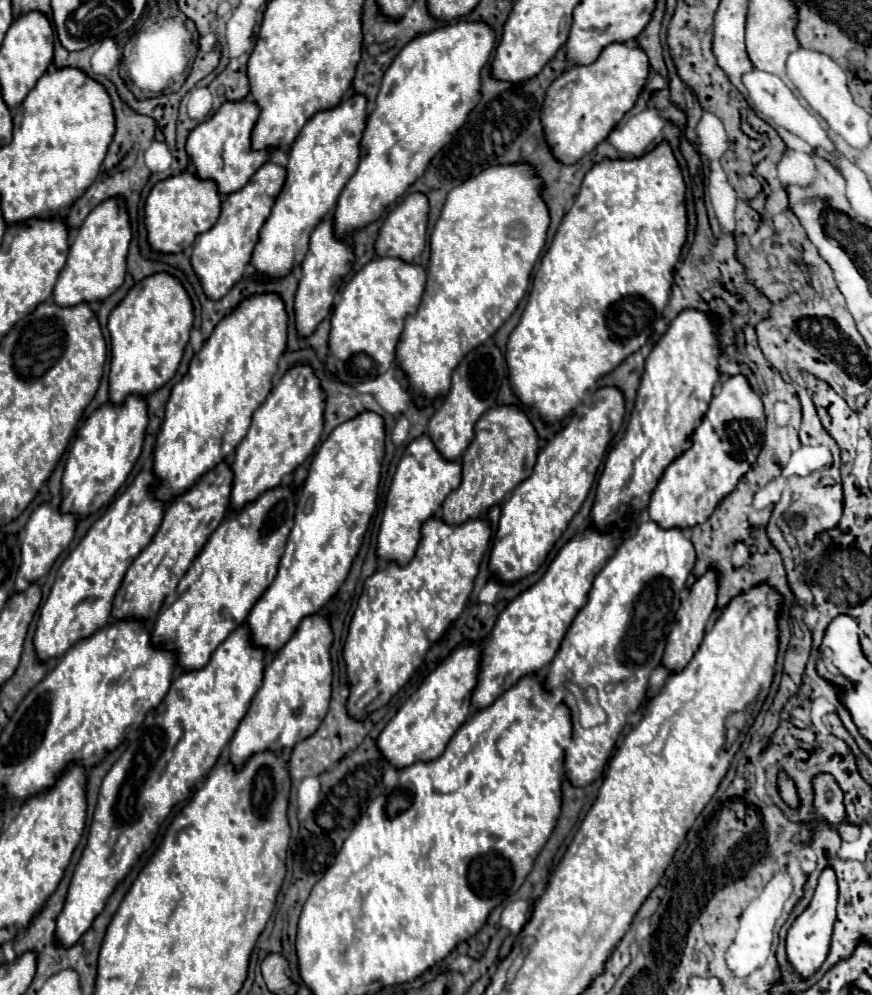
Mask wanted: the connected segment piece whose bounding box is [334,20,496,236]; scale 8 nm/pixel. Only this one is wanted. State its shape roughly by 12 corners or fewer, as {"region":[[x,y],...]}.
{"region":[[496,30],[418,34],[384,74],[334,224],[378,220],[466,124]]}

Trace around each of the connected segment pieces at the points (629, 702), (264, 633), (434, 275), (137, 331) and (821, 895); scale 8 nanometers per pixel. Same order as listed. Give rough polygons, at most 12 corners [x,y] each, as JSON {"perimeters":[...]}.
{"perimeters":[[[648,520],[594,578],[550,666],[592,684],[572,786],[602,774],[662,660],[694,560]],[[384,418],[318,448],[246,620],[282,648],[346,580],[376,510]],[[528,162],[450,190],[396,360],[414,400],[526,294],[550,214]],[[176,276],[110,312],[110,400],[150,394],[182,360],[192,300]],[[830,868],[786,938],[788,960],[808,978],[824,962],[836,920]]]}

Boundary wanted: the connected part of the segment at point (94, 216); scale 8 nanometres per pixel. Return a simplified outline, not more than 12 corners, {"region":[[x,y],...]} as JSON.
{"region":[[126,198],[82,222],[54,302],[108,298],[124,282],[132,226]]}

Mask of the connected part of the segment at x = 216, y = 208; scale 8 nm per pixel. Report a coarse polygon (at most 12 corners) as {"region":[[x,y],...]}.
{"region":[[182,172],[146,200],[158,252],[186,252],[220,216],[214,180]]}

